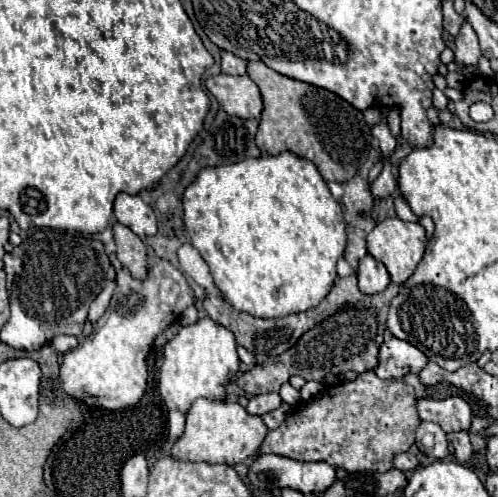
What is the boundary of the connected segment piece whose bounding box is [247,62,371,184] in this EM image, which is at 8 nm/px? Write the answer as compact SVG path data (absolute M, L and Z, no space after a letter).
M249 62L247 74L259 86L265 106L255 138L261 152L275 156L289 150L299 158L307 158L327 182L343 184L357 174L371 150L371 126L357 108L325 88L277 74L263 62Z

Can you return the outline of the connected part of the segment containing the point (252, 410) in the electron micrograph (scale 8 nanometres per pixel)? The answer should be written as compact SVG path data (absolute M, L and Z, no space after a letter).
M269 392L269 394L257 394L249 400L247 404L247 412L251 416L263 416L267 412L273 412L281 406L281 398L277 392Z

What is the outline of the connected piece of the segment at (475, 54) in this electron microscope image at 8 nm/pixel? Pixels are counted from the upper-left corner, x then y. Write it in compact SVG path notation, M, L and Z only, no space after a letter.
M465 22L461 26L459 36L455 38L455 60L463 66L477 66L479 58L481 58L481 50L479 50L479 40L477 34L473 32L471 24Z

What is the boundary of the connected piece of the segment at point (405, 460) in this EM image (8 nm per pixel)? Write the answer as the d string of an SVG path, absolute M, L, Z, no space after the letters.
M403 452L403 454L397 454L397 456L393 458L393 466L395 466L397 470L407 472L407 470L415 470L415 468L419 466L419 462L417 462L417 458L415 458L413 454Z

